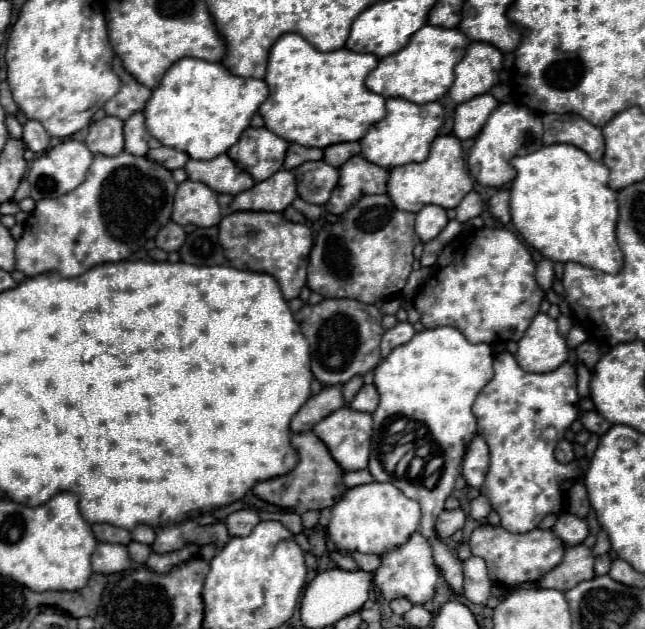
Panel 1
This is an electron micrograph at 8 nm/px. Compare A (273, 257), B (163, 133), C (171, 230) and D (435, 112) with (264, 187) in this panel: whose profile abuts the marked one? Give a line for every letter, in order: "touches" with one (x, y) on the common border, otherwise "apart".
A: touches (254, 211)
B: apart
C: apart
D: apart

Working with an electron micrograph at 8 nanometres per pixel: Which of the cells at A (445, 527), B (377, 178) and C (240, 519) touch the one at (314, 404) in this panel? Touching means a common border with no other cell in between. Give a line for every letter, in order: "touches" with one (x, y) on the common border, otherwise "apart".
A: apart
B: apart
C: apart

